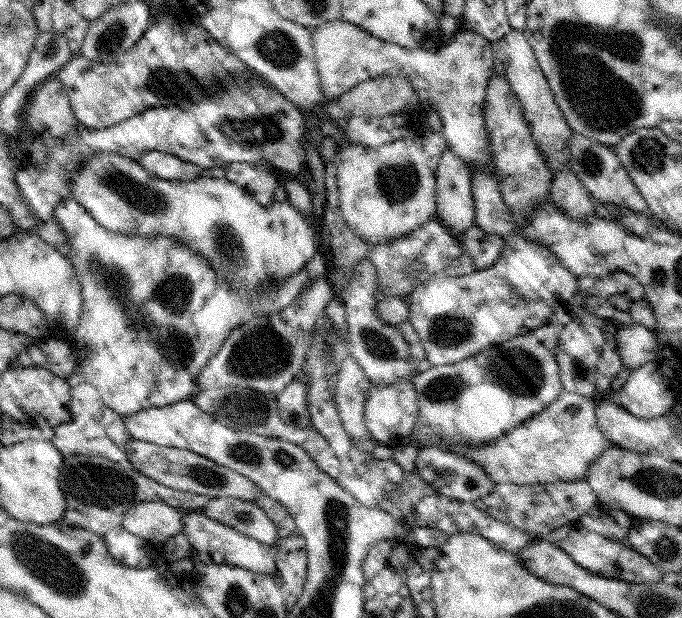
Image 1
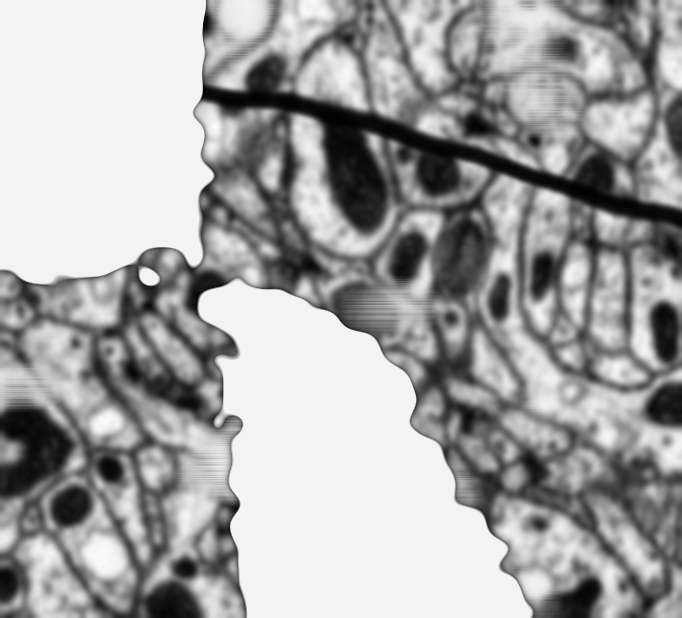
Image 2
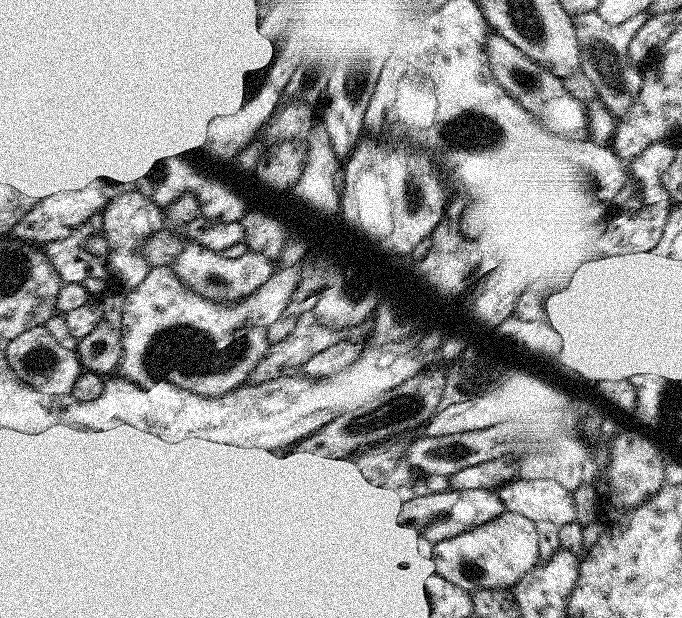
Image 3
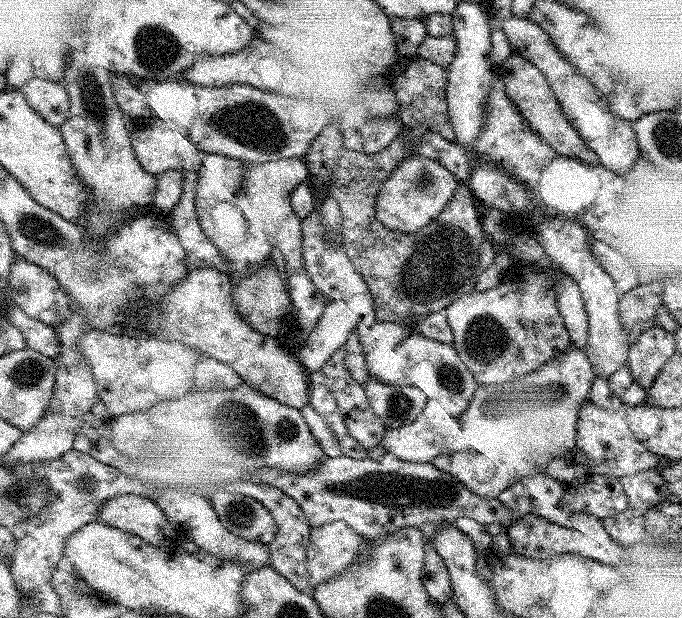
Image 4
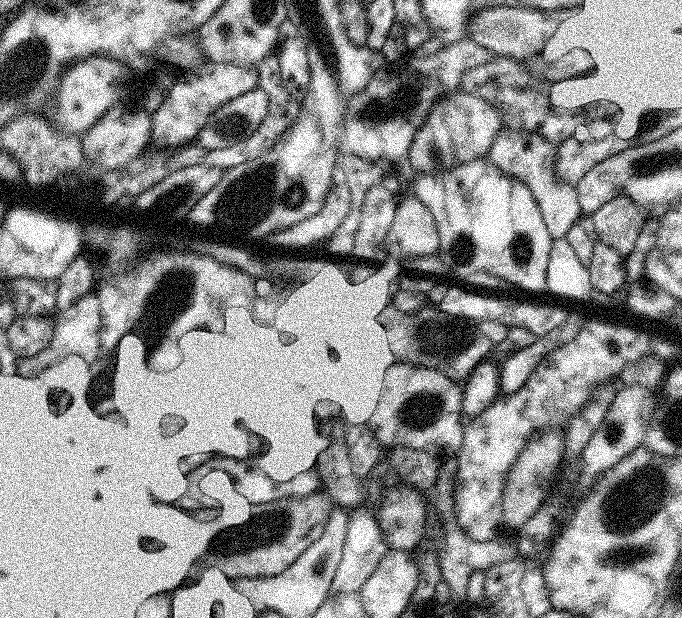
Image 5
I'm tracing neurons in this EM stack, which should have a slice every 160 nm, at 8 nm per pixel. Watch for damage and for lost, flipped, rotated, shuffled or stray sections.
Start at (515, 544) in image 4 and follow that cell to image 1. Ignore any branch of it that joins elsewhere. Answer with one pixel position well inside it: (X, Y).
(663, 607)

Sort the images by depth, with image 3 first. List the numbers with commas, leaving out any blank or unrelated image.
3, 2, 1, 5, 4

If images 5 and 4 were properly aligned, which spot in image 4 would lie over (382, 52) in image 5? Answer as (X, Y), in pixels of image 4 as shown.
(426, 533)

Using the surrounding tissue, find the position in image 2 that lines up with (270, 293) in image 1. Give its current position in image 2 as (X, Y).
(361, 237)

